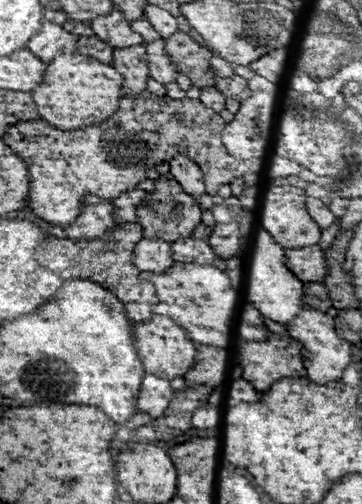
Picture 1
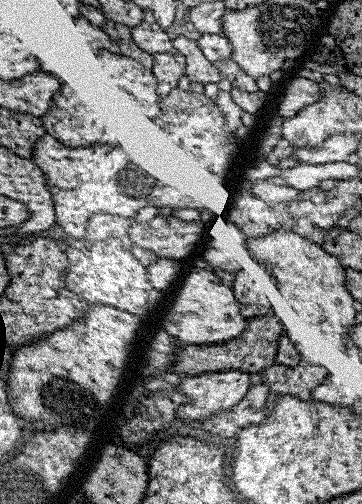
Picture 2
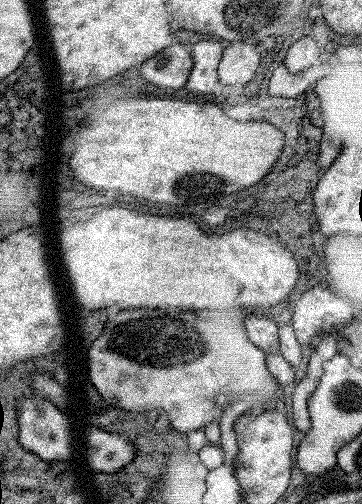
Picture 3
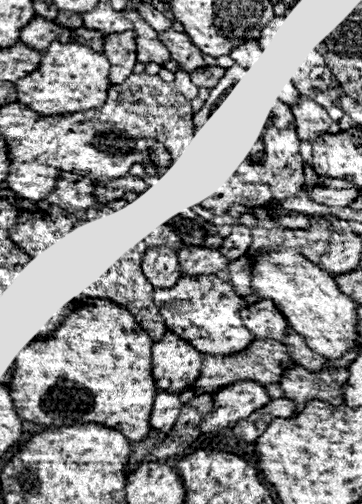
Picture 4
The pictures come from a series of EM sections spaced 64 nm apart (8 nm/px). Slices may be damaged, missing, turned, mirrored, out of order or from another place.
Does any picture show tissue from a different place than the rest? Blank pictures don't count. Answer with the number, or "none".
3

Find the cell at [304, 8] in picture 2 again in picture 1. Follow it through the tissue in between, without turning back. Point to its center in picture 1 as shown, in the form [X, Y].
[220, 22]

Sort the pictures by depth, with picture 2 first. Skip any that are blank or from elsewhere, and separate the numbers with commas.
2, 4, 1

